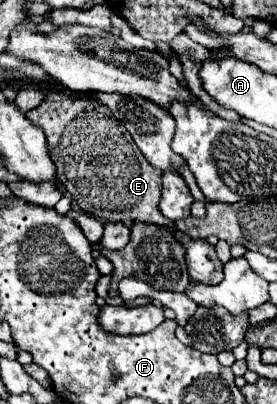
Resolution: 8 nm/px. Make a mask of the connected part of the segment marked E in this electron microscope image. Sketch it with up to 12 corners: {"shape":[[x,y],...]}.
{"shape":[[50,88],[26,116],[56,178],[100,222],[172,228],[190,278],[220,284],[206,240],[160,214],[160,168],[96,98]]}

